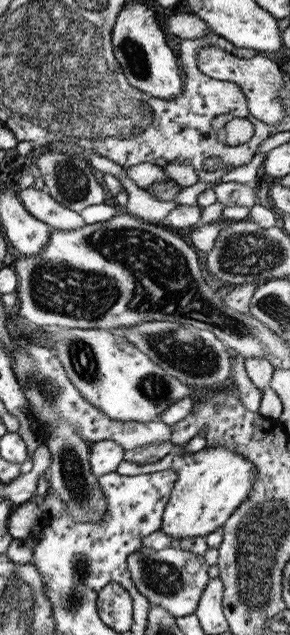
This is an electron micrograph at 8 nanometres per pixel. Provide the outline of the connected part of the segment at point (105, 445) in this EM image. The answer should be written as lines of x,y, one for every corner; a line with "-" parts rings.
113,440
90,442
87,459
92,475
100,477
114,472
118,464
124,460
123,451

